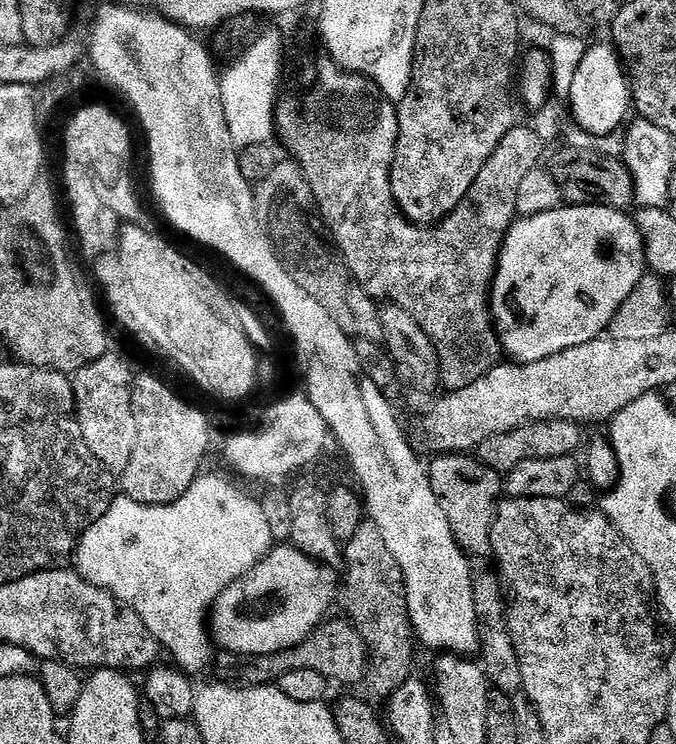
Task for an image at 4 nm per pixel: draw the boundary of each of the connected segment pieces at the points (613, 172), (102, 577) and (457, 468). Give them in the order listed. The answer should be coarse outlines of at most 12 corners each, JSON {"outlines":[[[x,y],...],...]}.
{"outlines":[[[564,146],[550,171],[565,205],[628,210],[620,158]],[[201,474],[162,506],[117,495],[74,568],[175,667],[273,544],[255,499]],[[440,454],[428,481],[456,545],[492,551],[501,473]]]}

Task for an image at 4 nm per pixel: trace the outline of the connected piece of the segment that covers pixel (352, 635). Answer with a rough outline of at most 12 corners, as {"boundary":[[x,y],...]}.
{"boundary":[[325,619],[274,654],[221,651],[215,679],[242,688],[315,670],[359,685],[368,648],[347,619]]}

